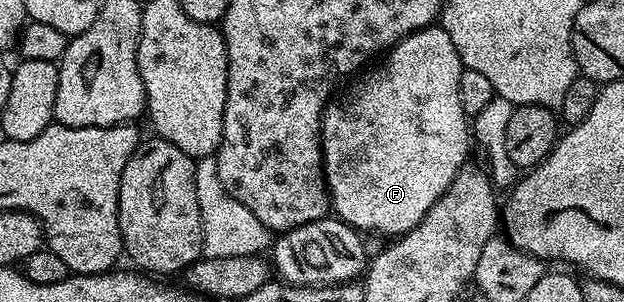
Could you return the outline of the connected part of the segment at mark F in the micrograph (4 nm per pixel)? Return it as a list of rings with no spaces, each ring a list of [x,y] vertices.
[[[432,25],[415,31],[412,35],[406,35],[400,39],[394,47],[386,52],[384,61],[380,67],[375,67],[371,72],[368,70],[362,77],[356,78],[351,88],[340,97],[339,103],[328,102],[327,110],[323,113],[323,129],[321,132],[321,146],[323,148],[323,177],[327,181],[327,194],[331,196],[331,211],[343,222],[355,228],[360,233],[366,231],[376,231],[379,235],[391,235],[390,237],[402,237],[407,232],[412,231],[433,209],[433,205],[449,189],[453,177],[468,162],[467,146],[471,143],[471,135],[467,132],[469,117],[461,109],[461,97],[459,96],[459,86],[461,85],[461,73],[464,65],[459,60],[457,49],[453,41],[449,41],[449,33],[441,25]]]

